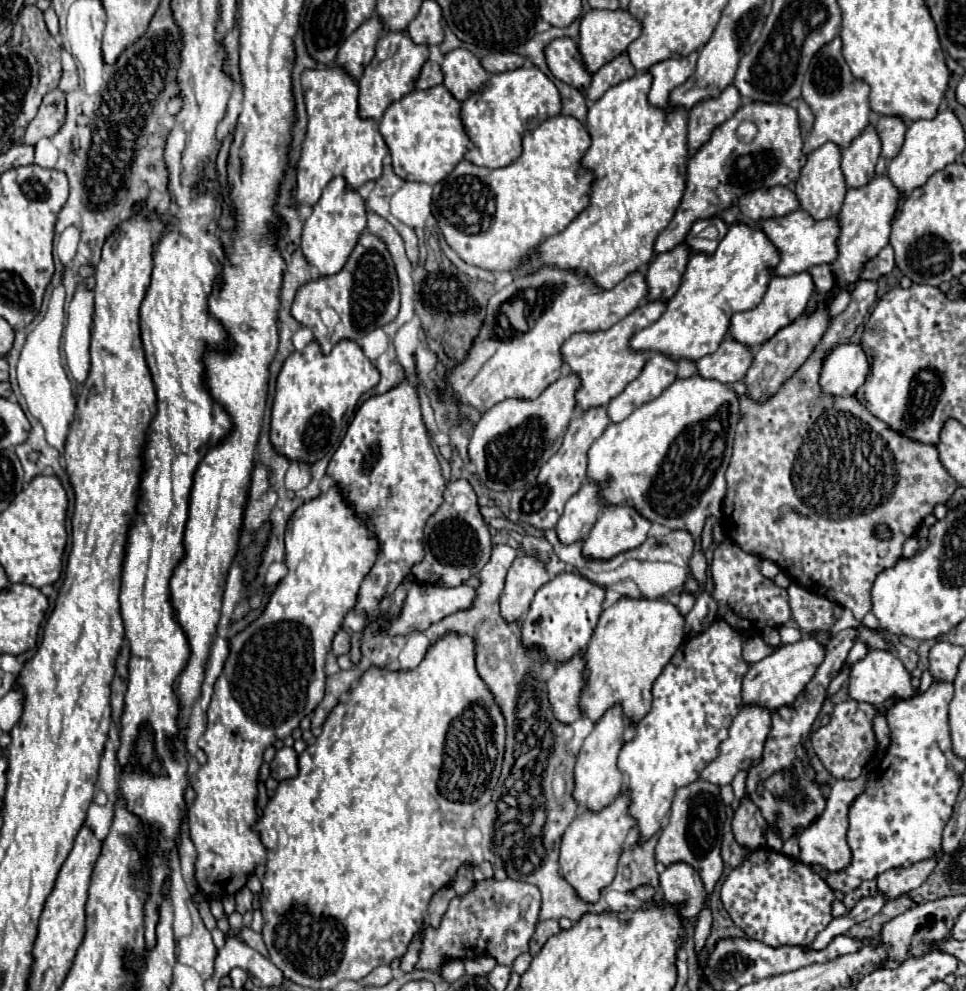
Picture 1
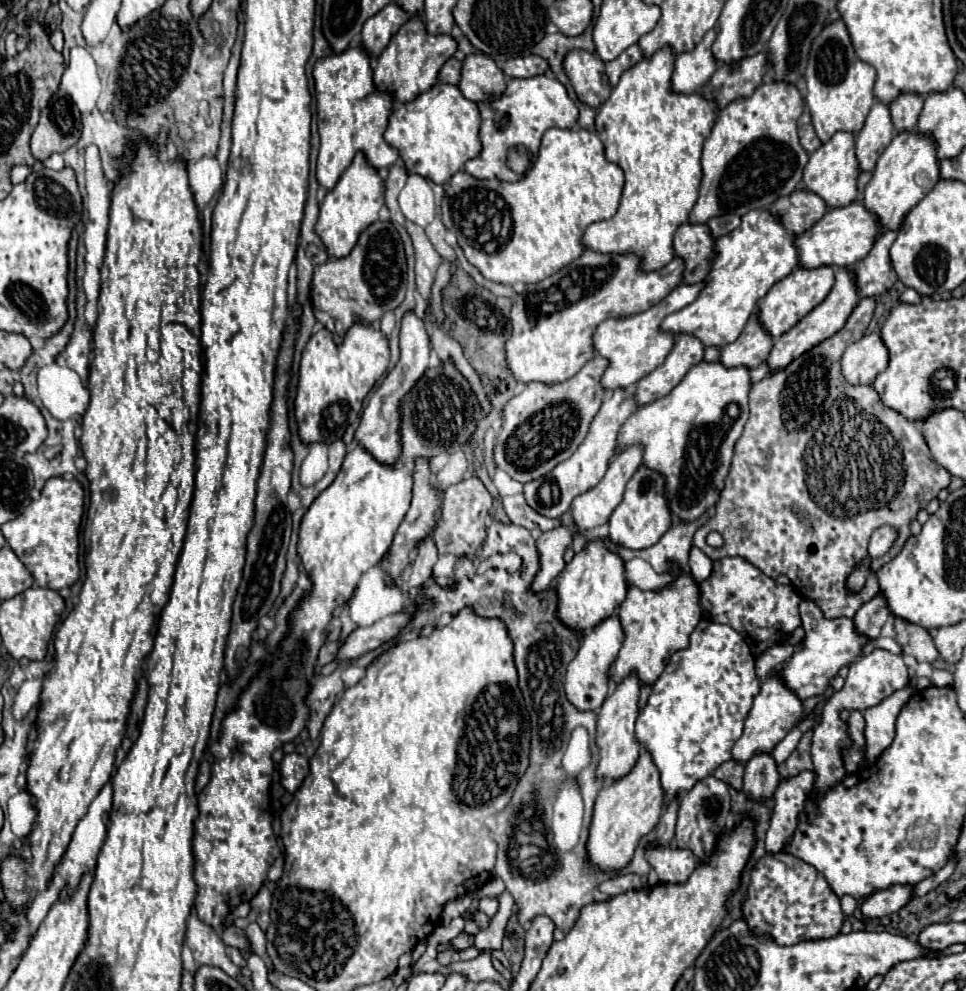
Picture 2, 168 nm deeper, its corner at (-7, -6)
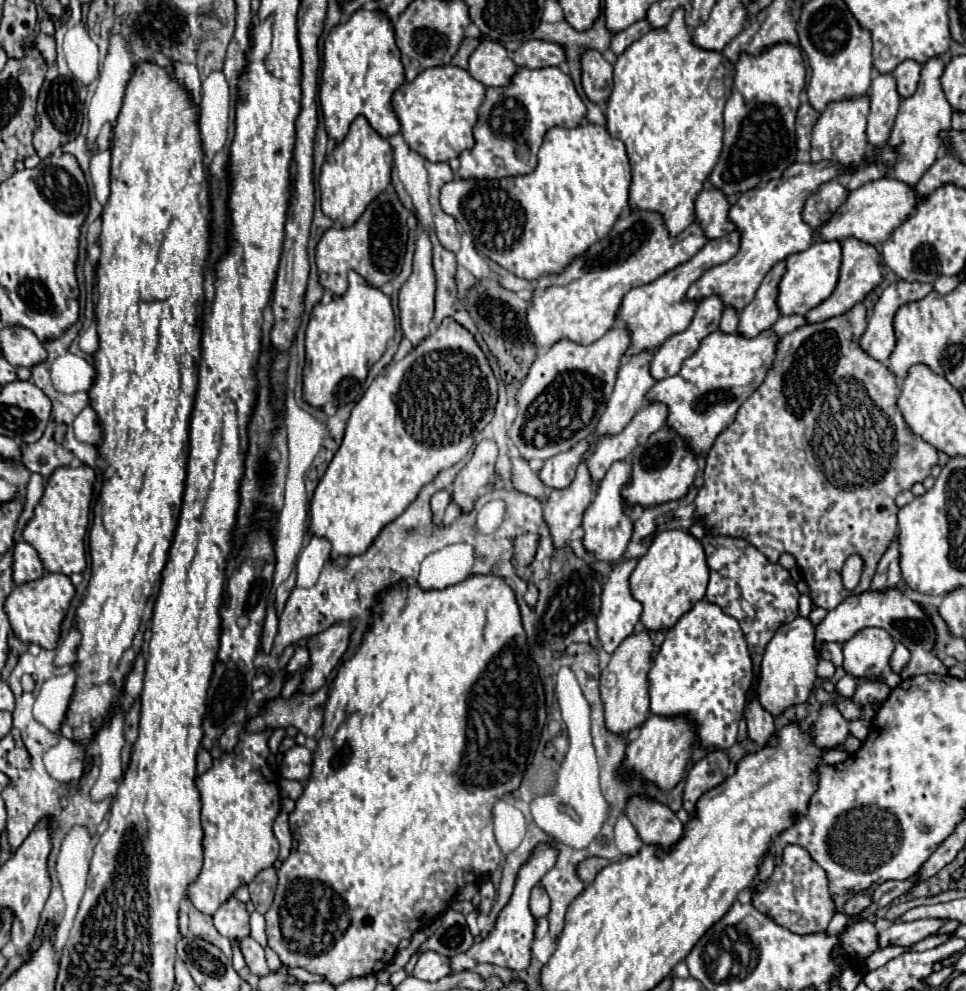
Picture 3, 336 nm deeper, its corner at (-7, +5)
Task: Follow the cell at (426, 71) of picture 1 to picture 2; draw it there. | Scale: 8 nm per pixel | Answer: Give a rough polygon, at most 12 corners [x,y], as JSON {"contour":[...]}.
{"contour":[[450,58],[440,70],[440,82],[458,84],[462,62]]}

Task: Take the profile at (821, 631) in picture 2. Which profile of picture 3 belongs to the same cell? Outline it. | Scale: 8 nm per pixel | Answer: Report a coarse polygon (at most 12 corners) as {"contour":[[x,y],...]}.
{"contour":[[900,589],[850,595],[816,627],[846,643],[882,627],[912,657],[902,679],[948,673],[932,655],[934,627]]}

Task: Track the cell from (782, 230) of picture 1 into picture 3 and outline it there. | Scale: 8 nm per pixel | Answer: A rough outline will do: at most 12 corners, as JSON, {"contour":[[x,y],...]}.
{"contour":[[902,181],[848,193],[822,241],[880,245],[920,199]]}

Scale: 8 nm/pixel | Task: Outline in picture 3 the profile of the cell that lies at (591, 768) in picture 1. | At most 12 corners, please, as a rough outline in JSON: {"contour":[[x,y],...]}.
{"contour":[[636,631],[600,677],[606,729],[648,719],[652,639]]}

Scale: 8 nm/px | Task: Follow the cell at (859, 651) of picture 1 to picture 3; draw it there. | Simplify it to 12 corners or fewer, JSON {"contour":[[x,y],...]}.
{"contour":[[896,643],[892,657],[894,671],[900,673],[910,659],[910,651]]}

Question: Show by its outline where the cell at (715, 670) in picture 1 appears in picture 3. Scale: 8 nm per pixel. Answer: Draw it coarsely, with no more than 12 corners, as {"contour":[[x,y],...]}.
{"contour":[[702,599],[666,633],[650,711],[736,743],[752,677],[738,621]]}

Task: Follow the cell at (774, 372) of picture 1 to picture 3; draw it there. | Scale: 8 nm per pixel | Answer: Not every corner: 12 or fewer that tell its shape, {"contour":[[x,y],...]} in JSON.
{"contour":[[862,241],[842,243],[832,295],[804,317],[842,315],[882,281],[882,257]]}

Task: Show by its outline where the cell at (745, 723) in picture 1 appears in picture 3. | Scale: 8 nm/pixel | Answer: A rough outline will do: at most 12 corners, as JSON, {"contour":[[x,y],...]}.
{"contour":[[782,625],[762,657],[760,705],[802,705],[816,681],[814,625]]}

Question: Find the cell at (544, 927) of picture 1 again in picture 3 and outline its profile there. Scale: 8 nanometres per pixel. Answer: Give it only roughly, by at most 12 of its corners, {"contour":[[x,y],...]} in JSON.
{"contour":[[536,885],[530,895],[534,919],[550,913],[548,893]]}

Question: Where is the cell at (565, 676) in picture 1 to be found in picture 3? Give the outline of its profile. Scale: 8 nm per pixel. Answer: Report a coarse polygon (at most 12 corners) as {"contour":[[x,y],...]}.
{"contour":[[636,559],[620,561],[602,589],[598,641],[602,651],[634,633],[642,605],[628,577]]}

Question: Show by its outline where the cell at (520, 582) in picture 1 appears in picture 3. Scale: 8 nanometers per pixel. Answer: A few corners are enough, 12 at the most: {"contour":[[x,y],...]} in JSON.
{"contour":[[582,461],[572,485],[552,491],[544,521],[556,549],[582,525],[590,475]]}

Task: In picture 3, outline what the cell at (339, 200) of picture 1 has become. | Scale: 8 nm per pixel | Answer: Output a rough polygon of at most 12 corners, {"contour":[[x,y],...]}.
{"contour":[[356,117],[320,175],[322,211],[350,227],[390,185],[392,149]]}

